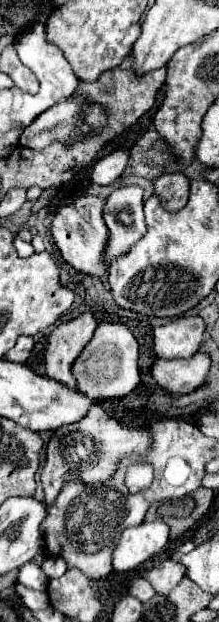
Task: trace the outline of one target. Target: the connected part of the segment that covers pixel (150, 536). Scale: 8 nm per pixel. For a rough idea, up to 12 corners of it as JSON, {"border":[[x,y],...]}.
{"border":[[162,520],[126,528],[112,552],[112,568],[142,566],[168,544]]}

